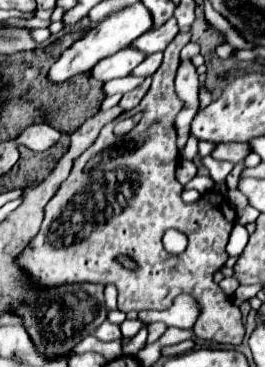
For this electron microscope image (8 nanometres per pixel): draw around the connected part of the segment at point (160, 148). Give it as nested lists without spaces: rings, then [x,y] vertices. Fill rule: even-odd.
[[[178,33],[178,37],[176,37],[176,39],[168,45],[168,49],[164,51],[164,61],[162,61],[160,69],[152,75],[152,87],[148,89],[146,97],[140,101],[138,107],[134,107],[132,111],[124,111],[124,113],[116,119],[116,121],[120,121],[120,119],[128,119],[128,117],[132,117],[132,115],[136,115],[136,113],[142,113],[140,123],[138,123],[132,131],[128,131],[128,133],[124,135],[124,139],[120,141],[120,139],[112,133],[112,127],[114,127],[114,123],[116,123],[116,121],[112,121],[110,125],[106,125],[106,127],[102,129],[102,133],[98,135],[98,139],[94,141],[94,145],[92,145],[88,151],[84,151],[84,155],[80,155],[80,157],[74,161],[74,167],[72,167],[72,171],[70,171],[70,177],[60,185],[60,189],[56,191],[56,195],[54,195],[54,197],[48,201],[48,205],[46,205],[46,215],[44,215],[42,229],[40,229],[38,237],[34,237],[34,241],[24,249],[24,253],[18,257],[18,261],[20,261],[20,267],[22,267],[38,285],[42,285],[42,287],[58,285],[58,283],[76,283],[76,281],[114,283],[114,285],[118,287],[118,309],[125,313],[132,310],[152,311],[152,309],[156,309],[156,311],[162,311],[162,309],[168,309],[168,307],[172,305],[172,301],[174,301],[176,295],[180,295],[180,293],[190,293],[190,295],[192,295],[194,299],[198,299],[198,303],[202,305],[202,313],[200,313],[200,317],[198,317],[198,323],[194,325],[194,335],[200,337],[200,339],[206,339],[206,341],[222,343],[222,345],[240,345],[242,339],[244,339],[244,323],[242,323],[240,309],[238,309],[234,303],[230,303],[230,297],[214,283],[214,273],[216,273],[220,267],[224,267],[224,261],[228,259],[228,255],[226,255],[226,243],[228,243],[230,231],[232,231],[232,227],[234,227],[234,223],[236,223],[236,211],[232,209],[232,205],[228,205],[228,199],[222,197],[222,193],[214,193],[214,191],[208,191],[206,195],[202,195],[202,197],[200,197],[198,201],[194,201],[194,203],[184,203],[182,197],[180,197],[184,187],[182,187],[182,185],[178,183],[178,179],[176,179],[178,149],[176,149],[176,127],[174,127],[174,123],[176,123],[176,115],[180,113],[180,109],[184,107],[184,103],[178,99],[178,95],[176,95],[176,91],[174,91],[174,77],[176,77],[176,69],[178,69],[178,65],[180,65],[180,49],[182,49],[188,41],[190,41],[190,33]],[[168,229],[178,229],[178,231],[182,231],[182,233],[188,237],[188,249],[184,251],[184,257],[174,257],[174,255],[166,253],[166,249],[164,249],[164,245],[162,245],[162,237],[164,237],[164,233],[166,233]],[[118,255],[136,257],[136,265],[138,265],[138,267],[136,267],[136,269],[120,267],[120,265],[116,263],[116,257],[118,257]]]

